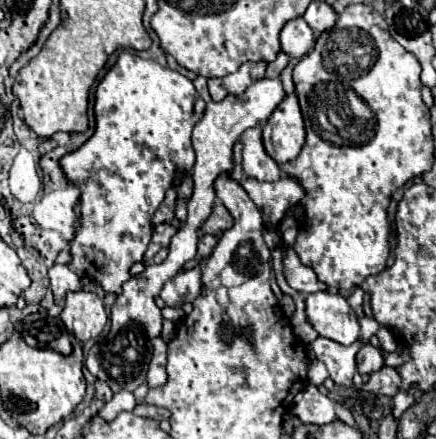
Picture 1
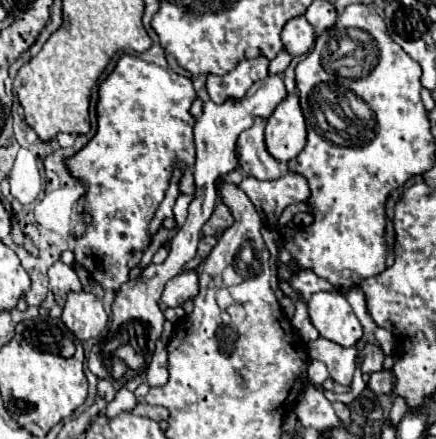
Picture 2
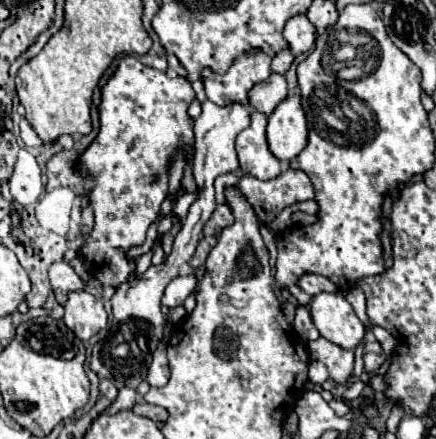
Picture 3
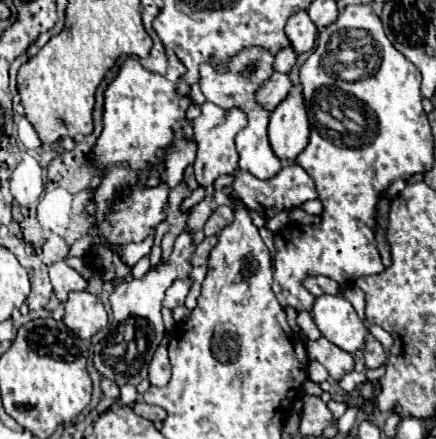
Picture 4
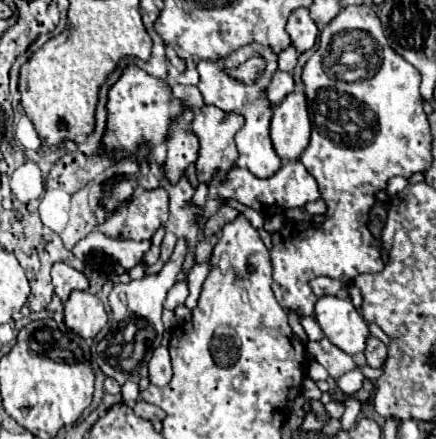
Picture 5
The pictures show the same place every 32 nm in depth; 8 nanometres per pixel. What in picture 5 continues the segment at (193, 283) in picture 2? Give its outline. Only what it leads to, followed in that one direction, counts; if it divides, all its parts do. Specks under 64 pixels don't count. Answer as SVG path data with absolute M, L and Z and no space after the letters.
M176 282L176 284L170 288L168 296L166 296L164 308L166 308L166 310L174 310L176 306L182 306L186 298L188 298L188 284L186 284L186 282Z

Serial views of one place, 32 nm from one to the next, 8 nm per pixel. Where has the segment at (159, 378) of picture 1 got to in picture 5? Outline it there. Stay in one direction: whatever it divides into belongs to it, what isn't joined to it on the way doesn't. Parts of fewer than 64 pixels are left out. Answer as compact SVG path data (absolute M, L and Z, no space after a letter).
M160 346L156 348L156 352L152 354L150 362L150 382L156 386L166 386L172 378L172 364L170 364L170 356L168 356L168 348Z

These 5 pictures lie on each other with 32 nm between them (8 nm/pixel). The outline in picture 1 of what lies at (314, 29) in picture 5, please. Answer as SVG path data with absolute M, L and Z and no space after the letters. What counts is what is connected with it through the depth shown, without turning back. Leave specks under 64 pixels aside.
M304 18L288 20L280 32L280 44L290 58L302 58L314 46L314 32Z

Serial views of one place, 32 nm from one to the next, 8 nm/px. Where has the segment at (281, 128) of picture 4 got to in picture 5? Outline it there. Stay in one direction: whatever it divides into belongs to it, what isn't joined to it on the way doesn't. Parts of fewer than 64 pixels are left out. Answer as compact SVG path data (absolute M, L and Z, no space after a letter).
M294 90L274 106L270 138L276 154L282 160L296 160L306 150L310 132L312 124L306 106L306 94L302 90Z

